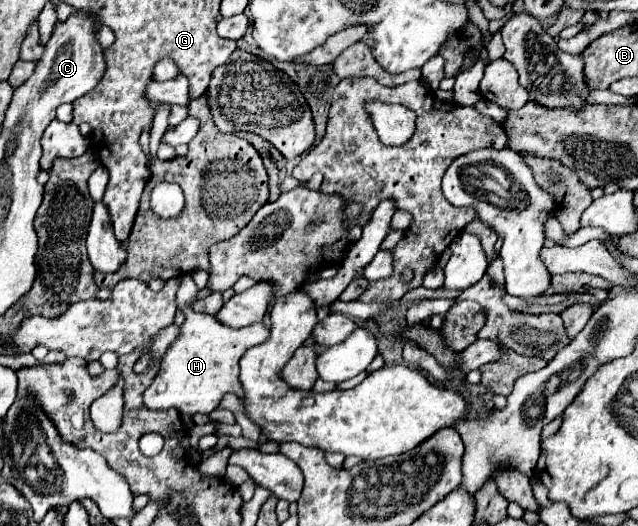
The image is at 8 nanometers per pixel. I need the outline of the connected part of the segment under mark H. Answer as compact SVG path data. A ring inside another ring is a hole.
M190 275L180 277L180 287L176 293L178 309L184 313L186 321L180 327L180 337L168 347L166 355L160 359L160 371L152 385L144 391L144 405L148 409L160 411L176 407L184 415L194 413L212 413L224 393L236 393L242 397L242 389L238 389L238 361L242 355L264 343L270 337L270 329L260 321L248 327L228 327L222 321L218 321L214 315L208 313L196 313L192 309L191 296L196 296L199 288Z

